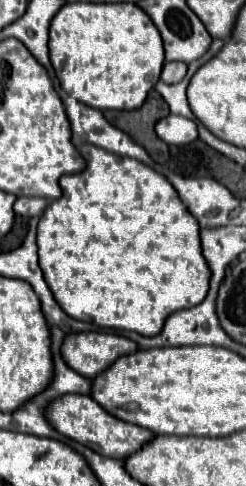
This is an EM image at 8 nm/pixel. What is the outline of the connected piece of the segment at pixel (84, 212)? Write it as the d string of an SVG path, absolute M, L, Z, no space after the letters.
M87 144L81 148L81 154L87 162L87 168L79 174L65 174L59 178L59 186L63 190L63 196L59 200L53 200L43 216L39 218L39 228L37 228L37 246L39 246L39 266L43 270L43 276L59 302L59 306L77 320L97 324L101 328L117 328L117 330L131 330L139 332L143 336L157 336L165 324L165 320L183 308L193 308L197 306L209 290L209 266L205 264L205 258L201 256L201 238L199 238L199 224L189 216L189 210L185 210L185 204L181 204L181 198L177 196L177 190L167 182L163 174L157 170L141 164L139 160L133 158L119 158L111 152L105 152L103 148L97 148L93 144Z

